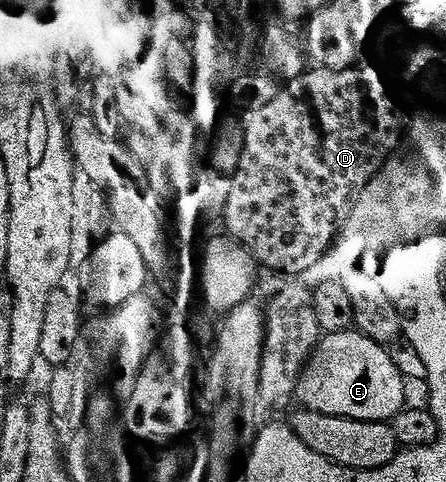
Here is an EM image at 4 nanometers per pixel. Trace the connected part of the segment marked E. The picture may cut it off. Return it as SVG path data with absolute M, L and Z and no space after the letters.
M354 330L349 332L329 332L320 339L315 353L307 359L303 373L299 379L297 400L306 411L320 412L333 418L353 418L365 422L382 420L389 422L393 417L408 407L408 381L404 380L401 370L393 362L390 351L384 345L373 342L373 338L365 338L365 334Z

